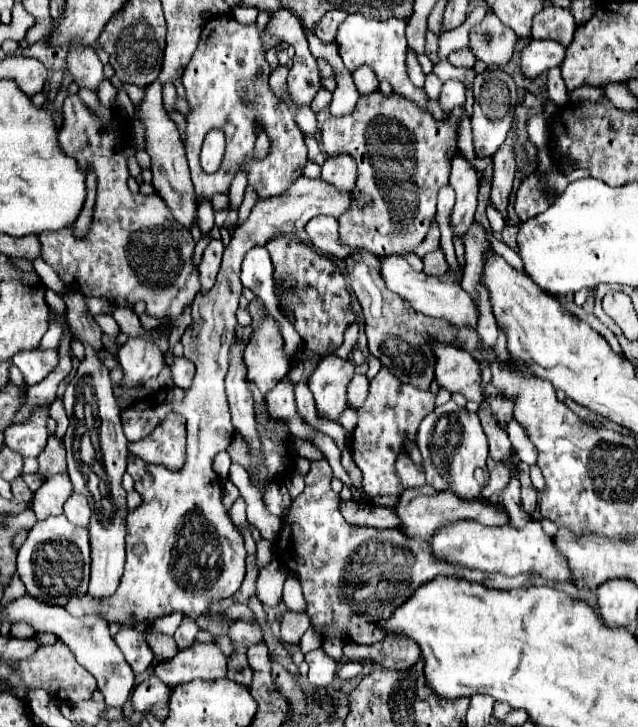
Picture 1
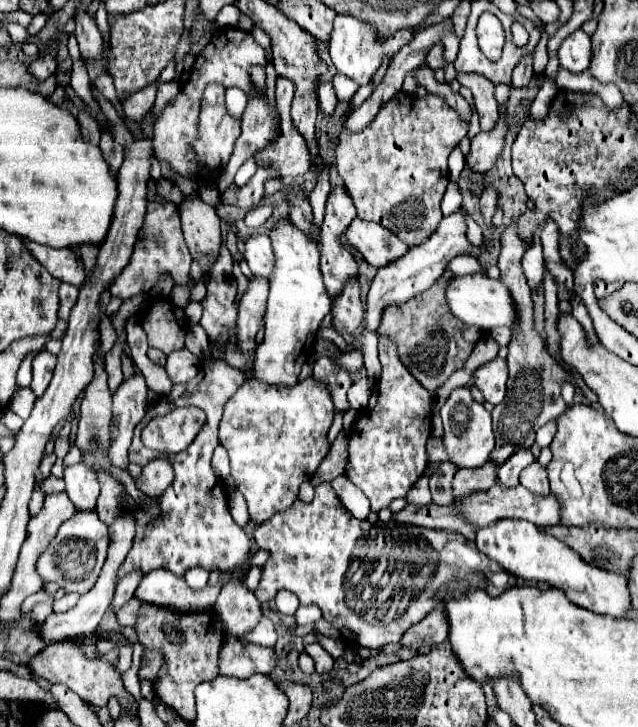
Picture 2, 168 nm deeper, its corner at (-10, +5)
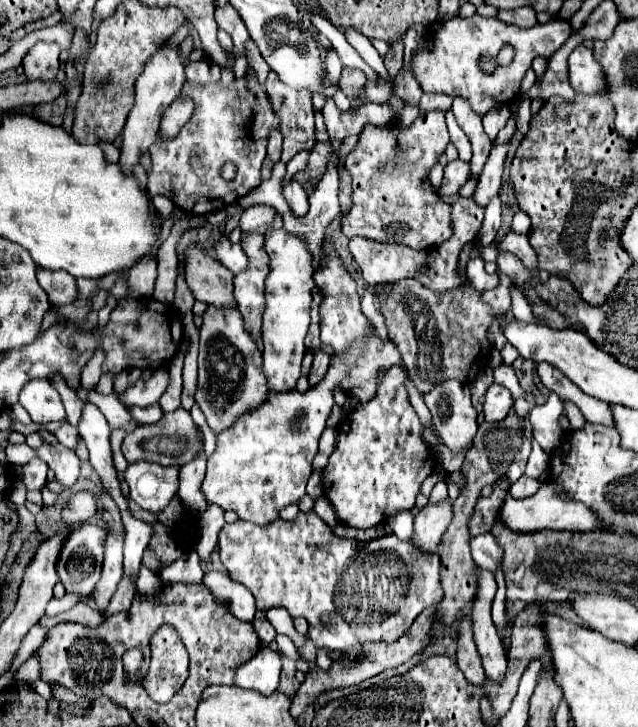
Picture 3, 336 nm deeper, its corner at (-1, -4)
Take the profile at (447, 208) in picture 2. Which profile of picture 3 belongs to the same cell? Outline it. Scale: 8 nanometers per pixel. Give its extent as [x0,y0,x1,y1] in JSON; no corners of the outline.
[439,160,471,196]

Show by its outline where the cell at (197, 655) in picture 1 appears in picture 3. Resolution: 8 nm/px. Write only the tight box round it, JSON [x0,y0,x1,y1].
[235,646,281,694]

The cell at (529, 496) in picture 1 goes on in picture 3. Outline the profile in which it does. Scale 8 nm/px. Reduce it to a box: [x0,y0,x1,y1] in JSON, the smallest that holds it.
[509,476,541,498]

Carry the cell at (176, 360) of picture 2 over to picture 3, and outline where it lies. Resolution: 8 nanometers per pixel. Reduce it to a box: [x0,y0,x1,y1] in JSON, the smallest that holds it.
[123,366,169,406]

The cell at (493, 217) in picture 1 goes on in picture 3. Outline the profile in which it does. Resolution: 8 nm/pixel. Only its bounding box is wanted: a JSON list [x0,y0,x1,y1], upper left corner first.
[479,196,501,246]

